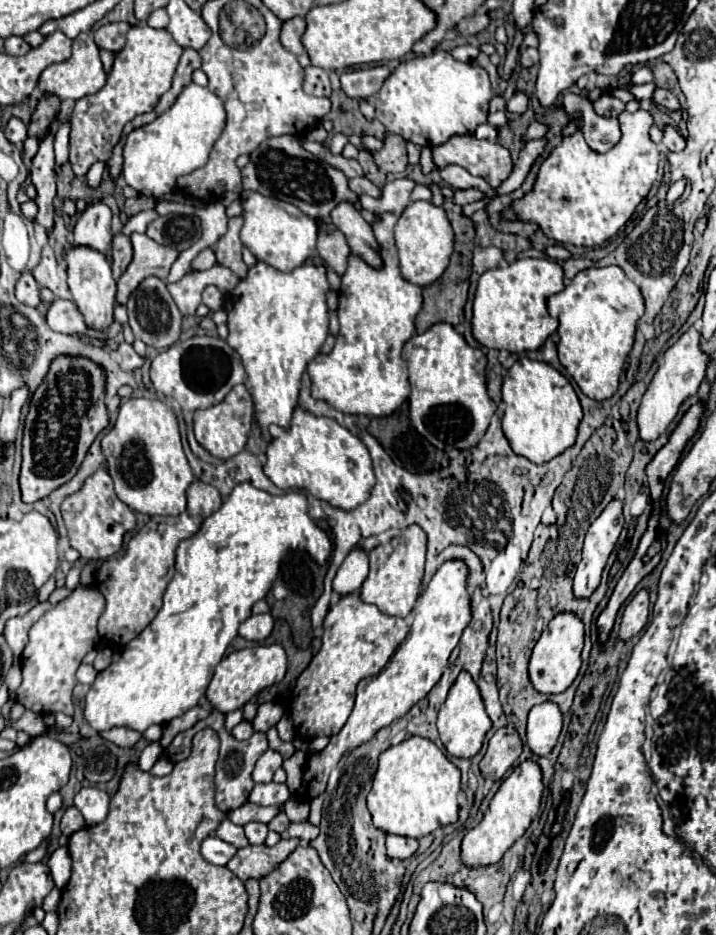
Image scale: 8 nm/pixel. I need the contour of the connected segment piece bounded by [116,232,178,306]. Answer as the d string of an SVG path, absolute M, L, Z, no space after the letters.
M132 234L132 246L134 246L134 258L130 262L130 266L124 270L124 274L118 280L118 294L116 294L116 302L118 304L126 304L128 296L136 290L136 286L148 278L148 276L158 276L162 280L166 280L168 272L170 272L170 264L174 264L176 260L176 250L166 248L158 242L154 242L152 238L148 238L146 234Z

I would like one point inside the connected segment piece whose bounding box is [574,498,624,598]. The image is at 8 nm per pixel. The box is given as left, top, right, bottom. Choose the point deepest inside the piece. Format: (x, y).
(602, 535)

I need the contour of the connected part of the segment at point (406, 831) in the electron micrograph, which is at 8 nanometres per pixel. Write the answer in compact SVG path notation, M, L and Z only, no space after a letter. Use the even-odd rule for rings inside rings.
M412 736L378 756L374 784L368 794L368 810L376 828L388 834L422 838L458 820L458 794L460 770L434 742Z

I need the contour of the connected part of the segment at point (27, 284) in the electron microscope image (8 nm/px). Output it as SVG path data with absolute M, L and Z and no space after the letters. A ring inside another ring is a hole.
M24 272L22 278L18 280L16 298L22 304L32 306L32 308L36 308L40 304L40 290L38 290L38 284L36 284L36 280L34 280L34 276L30 272Z

